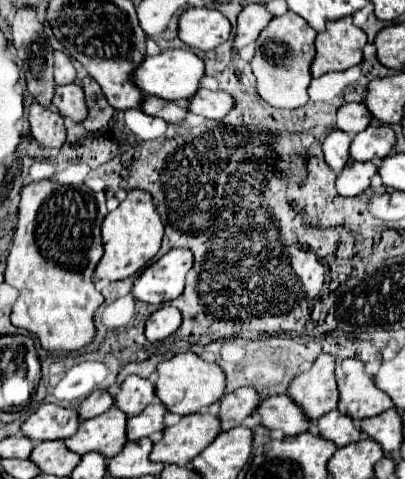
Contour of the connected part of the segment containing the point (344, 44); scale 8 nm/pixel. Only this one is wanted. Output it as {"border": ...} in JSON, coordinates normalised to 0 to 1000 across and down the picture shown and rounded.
{"border":[[[849,35],[810,48],[805,65],[780,73],[780,115],[770,123],[770,161],[790,161],[815,148],[854,148],[894,127],[894,98],[904,94],[904,69],[874,56],[869,35]]]}

